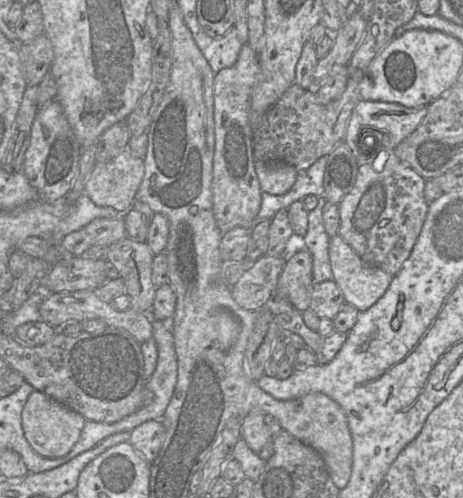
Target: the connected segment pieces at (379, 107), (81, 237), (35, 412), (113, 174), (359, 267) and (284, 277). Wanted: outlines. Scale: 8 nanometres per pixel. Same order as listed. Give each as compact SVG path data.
M360 99L353 108L348 121L344 142L350 147L357 162L365 162L369 157L362 144L362 129L369 127L386 135L389 139L389 147L394 148L398 143L412 134L420 125L426 115L428 105L409 108L398 103L372 101Z
M123 215L116 218L95 218L81 229L64 236L59 247L66 254L80 256L93 245L110 245L125 236Z
M34 390L22 411L22 428L26 440L40 455L47 458L66 456L78 441L86 419L80 413Z
M124 149L109 161L95 163L83 193L97 206L127 211L135 201L143 175L143 158Z
M339 234L330 237L328 252L334 282L342 292L345 302L353 305L359 312L375 304L392 281L392 275L363 261Z
M304 248L286 259L278 279L277 294L303 312L309 308L312 285L312 256Z

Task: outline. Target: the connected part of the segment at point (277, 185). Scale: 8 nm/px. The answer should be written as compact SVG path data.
M255 160L254 166L262 192L282 195L289 191L296 181L296 169L283 162L263 162Z

